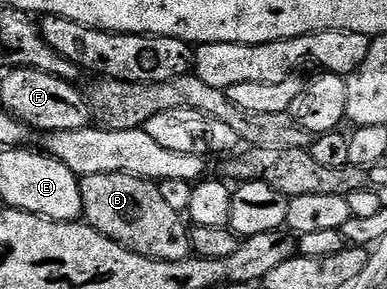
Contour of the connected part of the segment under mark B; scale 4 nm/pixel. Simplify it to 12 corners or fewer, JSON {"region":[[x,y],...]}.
{"region":[[80,178],[83,217],[152,261],[188,261],[190,226],[159,184]]}

